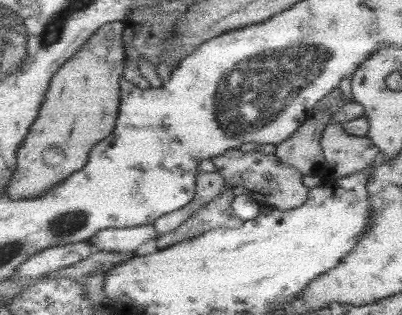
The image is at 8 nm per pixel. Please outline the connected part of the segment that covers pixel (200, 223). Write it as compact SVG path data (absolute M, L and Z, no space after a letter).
M226 188L220 196L211 200L207 206L201 208L180 228L158 237L156 240L158 249L170 248L180 242L200 237L204 235L204 232L213 229L221 227L238 229L242 227L245 220L235 213L232 206L235 196L232 189Z

